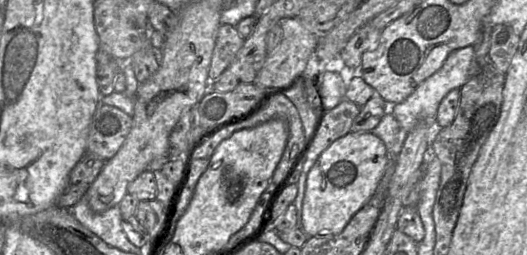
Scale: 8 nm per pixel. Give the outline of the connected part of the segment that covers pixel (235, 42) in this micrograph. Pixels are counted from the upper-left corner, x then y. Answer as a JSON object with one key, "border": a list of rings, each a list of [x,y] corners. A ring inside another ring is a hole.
{"border":[[[221,24],[208,71],[209,83],[215,81],[230,65],[244,40],[234,26]]]}

